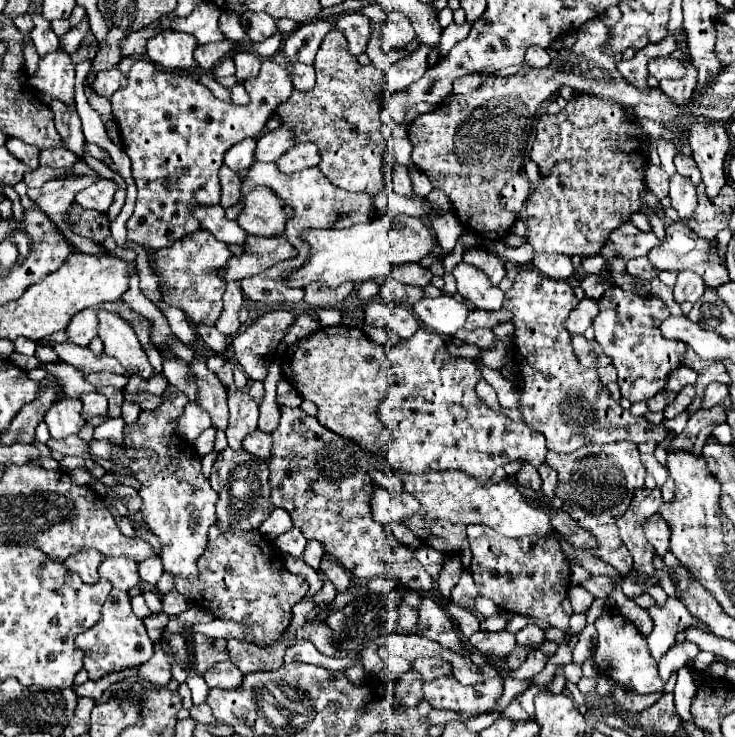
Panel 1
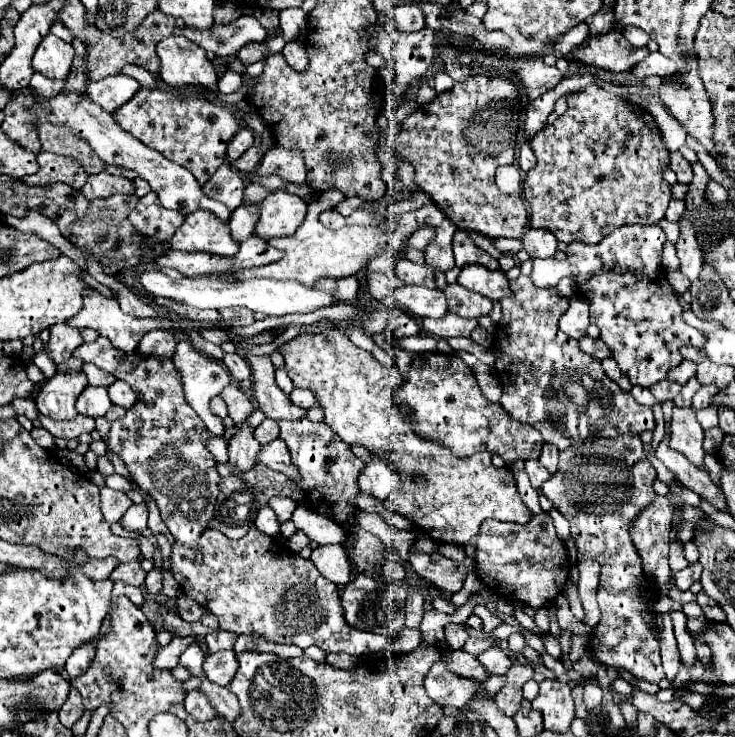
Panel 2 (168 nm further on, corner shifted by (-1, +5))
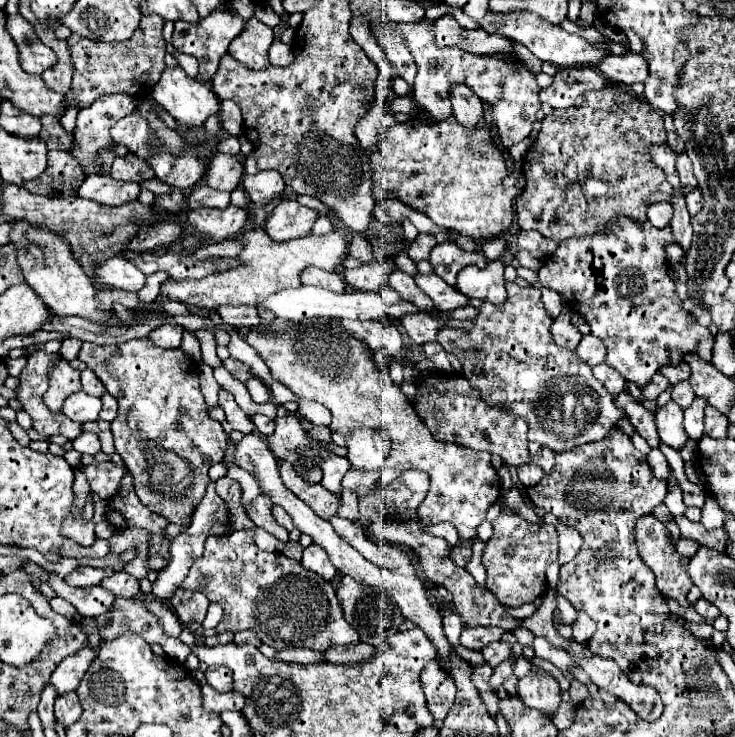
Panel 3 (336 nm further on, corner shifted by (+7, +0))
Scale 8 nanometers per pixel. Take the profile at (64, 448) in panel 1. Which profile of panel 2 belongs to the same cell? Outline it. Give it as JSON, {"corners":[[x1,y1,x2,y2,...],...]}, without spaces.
{"corners":[[43,427,33,429,33,431,31,431,31,437,33,437,41,447,45,447,45,449,55,449,55,439,53,439,53,435,51,435,47,429,43,429]]}

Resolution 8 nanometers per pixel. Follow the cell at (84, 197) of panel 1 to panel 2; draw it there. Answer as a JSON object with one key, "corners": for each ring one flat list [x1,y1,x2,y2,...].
{"corners":[[103,171,97,175,89,175,87,183,81,187,81,193,93,201,99,197,115,195,115,193,133,193,133,185,125,177,115,177]]}

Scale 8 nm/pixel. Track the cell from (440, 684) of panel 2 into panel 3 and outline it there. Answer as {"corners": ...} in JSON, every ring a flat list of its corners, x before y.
{"corners":[[433,660,429,662,423,672,421,672,421,682,423,682,423,690,427,696,427,708,429,712,437,718,443,720,451,708,451,704,455,702,455,682,451,680,451,676,447,676,441,666]]}

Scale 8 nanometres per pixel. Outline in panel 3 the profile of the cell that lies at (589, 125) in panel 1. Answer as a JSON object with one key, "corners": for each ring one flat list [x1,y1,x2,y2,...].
{"corners":[[611,84,611,86,605,86,603,90,597,90,597,92,587,92,577,104,565,108,565,110,553,110,553,114,545,116,541,120,541,130,539,130,539,136,537,140,531,144,531,148,527,150,525,158,523,158,523,174,525,174,525,190,517,196,515,200,515,214,517,214,517,224,521,230,537,230,541,232,545,238,551,238,555,242,563,242,571,236,587,236,587,234,595,234,599,232,603,226,607,226,609,222,613,222,617,216,629,216,633,220,647,220,647,198,657,190,657,186,665,180,665,174,661,168,657,168,653,162,651,162,651,156,649,156,649,148,651,144,663,144,667,140,667,134,665,134,665,126,663,126,663,116,659,110,651,108,651,104,647,104,647,100,631,94,625,86,617,86,617,84]]}

